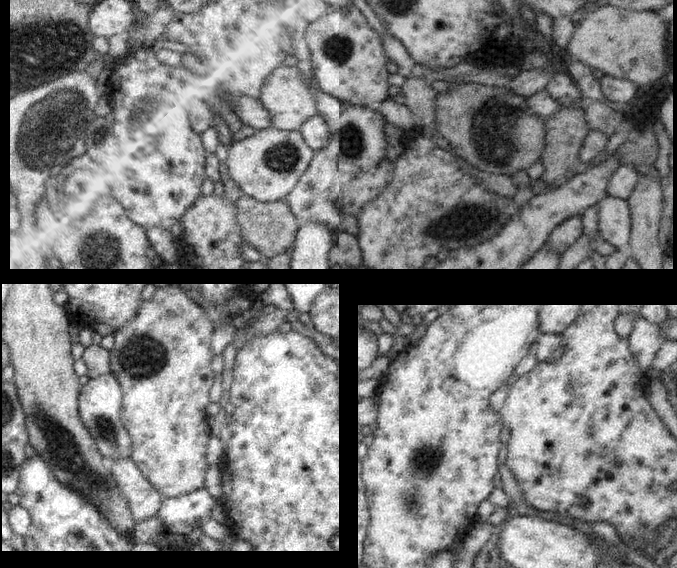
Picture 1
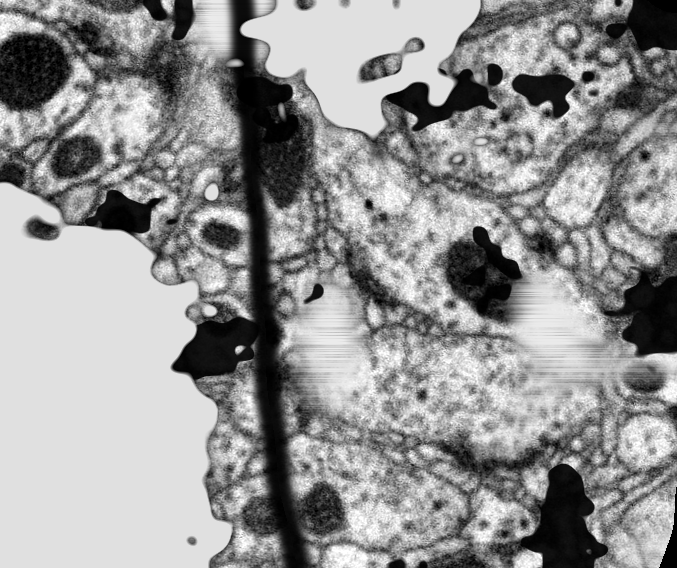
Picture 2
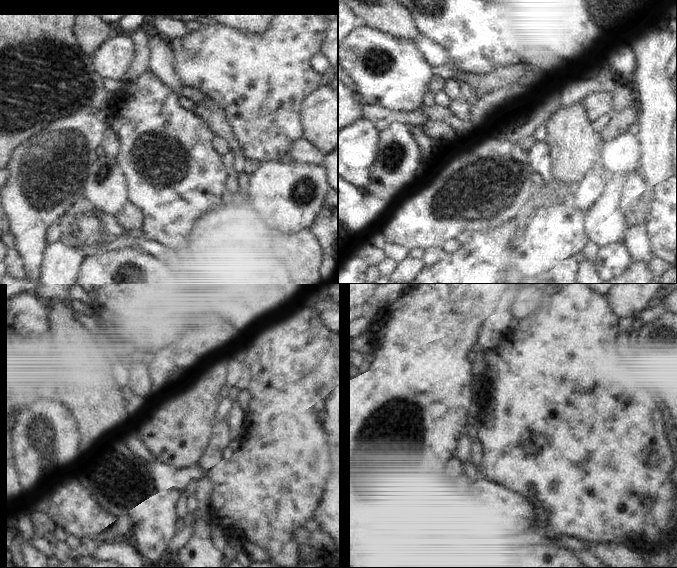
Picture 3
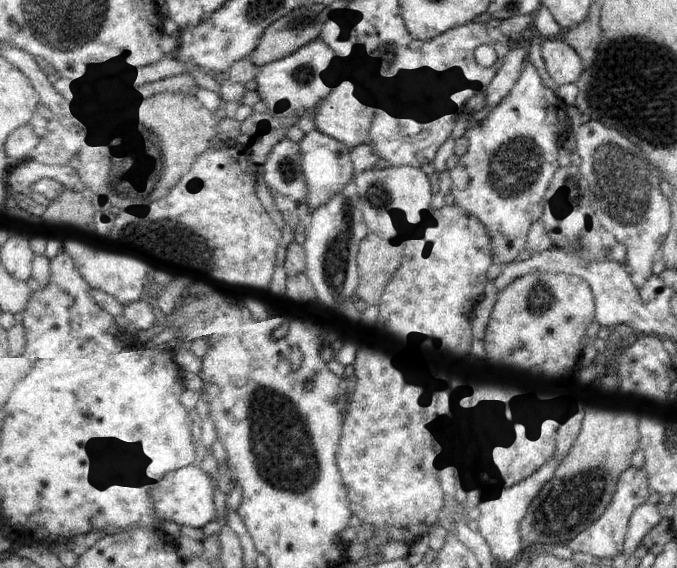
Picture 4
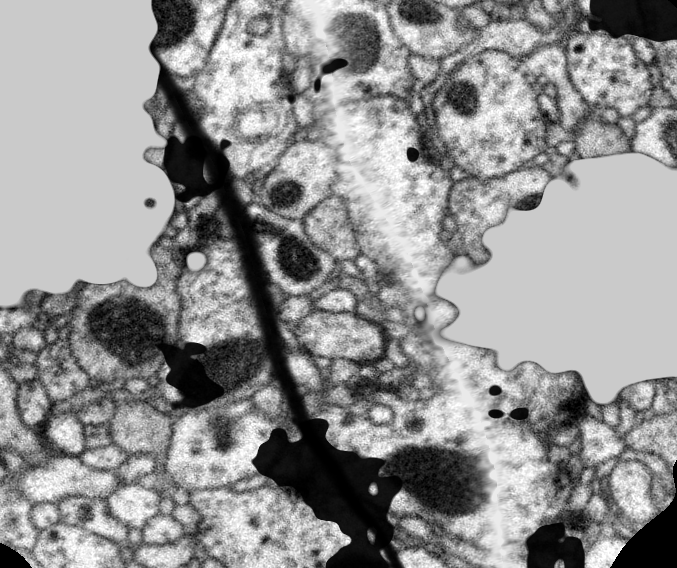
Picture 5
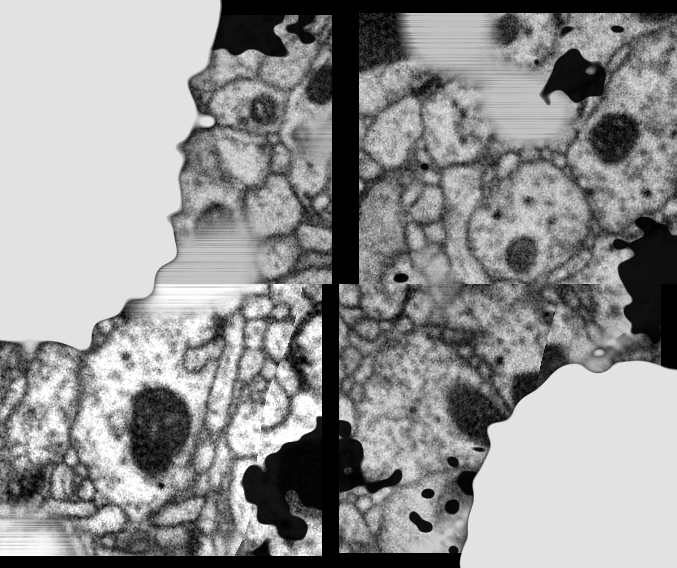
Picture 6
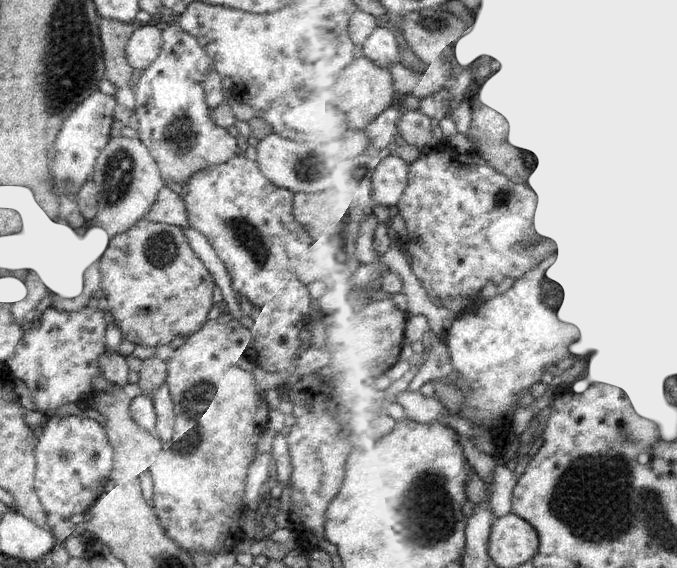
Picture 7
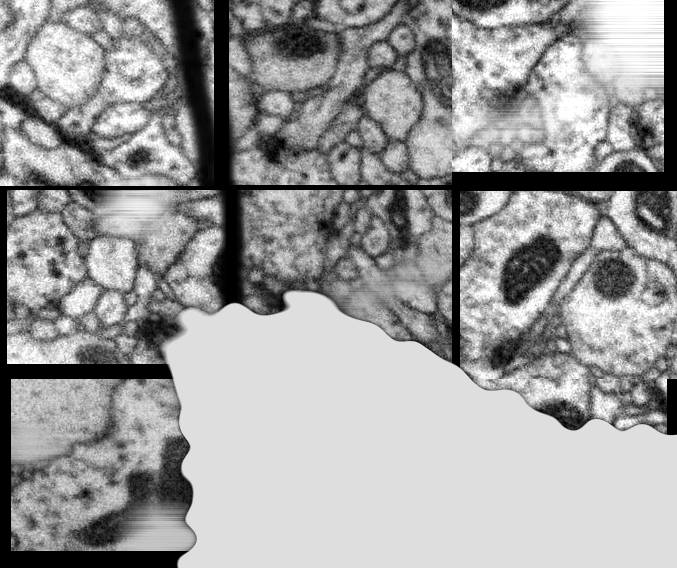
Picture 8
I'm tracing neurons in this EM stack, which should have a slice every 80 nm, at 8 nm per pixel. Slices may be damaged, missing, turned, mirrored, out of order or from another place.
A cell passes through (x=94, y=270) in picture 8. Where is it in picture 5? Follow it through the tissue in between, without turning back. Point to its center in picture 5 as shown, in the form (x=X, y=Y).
(x=137, y=505)

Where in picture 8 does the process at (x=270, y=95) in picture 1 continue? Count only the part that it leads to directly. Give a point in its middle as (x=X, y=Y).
(x=392, y=100)

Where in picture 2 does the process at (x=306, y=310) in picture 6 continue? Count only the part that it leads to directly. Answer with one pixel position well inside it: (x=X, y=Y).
(x=649, y=253)

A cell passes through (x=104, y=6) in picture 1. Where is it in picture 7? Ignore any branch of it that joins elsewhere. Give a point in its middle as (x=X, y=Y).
(x=142, y=47)

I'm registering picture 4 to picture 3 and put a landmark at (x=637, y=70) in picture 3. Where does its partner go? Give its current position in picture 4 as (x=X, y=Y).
(x=4, y=154)

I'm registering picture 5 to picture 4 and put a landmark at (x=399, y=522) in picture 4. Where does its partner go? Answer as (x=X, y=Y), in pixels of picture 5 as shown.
(x=566, y=412)

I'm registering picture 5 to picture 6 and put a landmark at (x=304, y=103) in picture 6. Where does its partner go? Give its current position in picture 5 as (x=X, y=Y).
(x=280, y=235)

